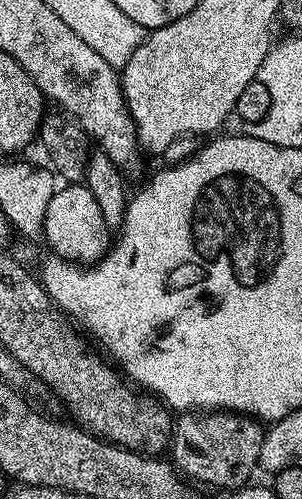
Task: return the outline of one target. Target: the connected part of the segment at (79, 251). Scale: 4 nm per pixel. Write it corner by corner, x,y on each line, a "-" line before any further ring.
62,185
54,196
44,203
42,231
49,250
69,263
89,265
106,256
112,246
112,228
104,221
96,197
84,185

